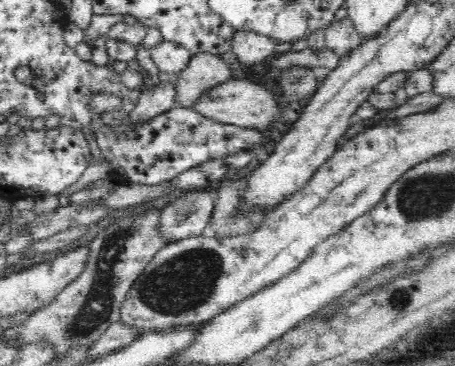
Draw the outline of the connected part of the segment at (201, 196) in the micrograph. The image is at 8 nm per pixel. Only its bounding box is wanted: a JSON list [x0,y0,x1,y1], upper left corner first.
[158,189,215,243]

